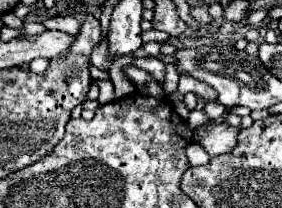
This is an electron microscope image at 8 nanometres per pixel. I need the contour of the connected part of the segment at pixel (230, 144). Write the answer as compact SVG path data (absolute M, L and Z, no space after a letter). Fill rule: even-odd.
M227 122L213 124L209 128L199 126L193 130L193 142L201 144L211 158L231 152L237 146L237 136L239 136L239 128L233 128Z

